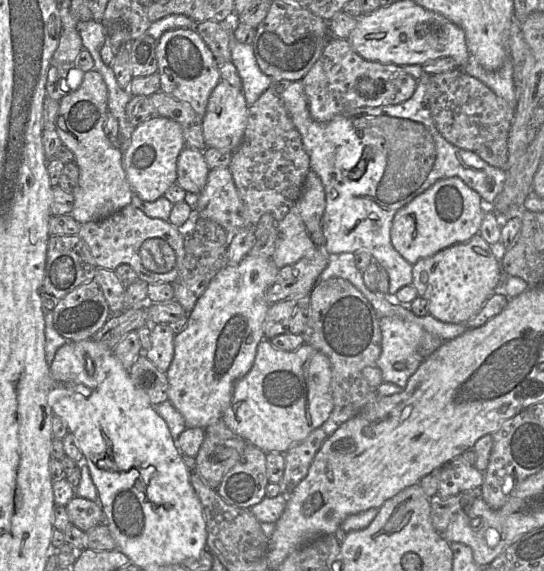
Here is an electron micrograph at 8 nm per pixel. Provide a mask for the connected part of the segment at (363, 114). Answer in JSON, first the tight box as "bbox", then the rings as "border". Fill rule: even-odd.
{"bbox":[277,74,506,305],"border":[[[423,74],[420,79],[417,79],[417,85],[413,95],[406,101],[397,104],[397,105],[387,105],[387,106],[378,106],[376,108],[359,108],[348,111],[341,115],[335,116],[333,119],[327,122],[317,122],[313,120],[310,115],[307,97],[304,91],[304,87],[301,81],[288,81],[282,80],[277,82],[290,82],[288,86],[284,89],[280,98],[283,100],[284,105],[288,111],[290,118],[292,119],[295,127],[299,131],[303,143],[303,148],[305,152],[310,157],[310,169],[312,169],[321,179],[321,182],[325,190],[325,210],[322,218],[322,230],[325,237],[325,243],[323,249],[325,252],[330,254],[340,254],[340,253],[353,253],[357,250],[366,250],[371,254],[372,258],[379,264],[380,267],[383,267],[389,275],[389,289],[388,294],[390,297],[390,303],[394,305],[401,304],[398,299],[395,298],[395,294],[399,289],[406,285],[412,283],[412,265],[407,262],[392,246],[390,240],[390,231],[392,226],[392,220],[395,213],[413,200],[416,196],[423,193],[425,190],[430,188],[435,182],[442,179],[447,179],[451,177],[460,178],[470,189],[476,191],[481,199],[485,203],[492,204],[496,196],[502,191],[504,182],[506,179],[506,172],[504,169],[499,169],[490,166],[485,161],[483,161],[475,152],[464,150],[459,147],[456,147],[446,141],[442,135],[438,132],[437,128],[434,125],[431,113],[428,108],[426,101],[426,90],[429,76],[432,74]]]}

